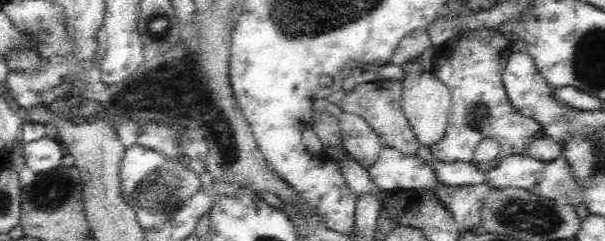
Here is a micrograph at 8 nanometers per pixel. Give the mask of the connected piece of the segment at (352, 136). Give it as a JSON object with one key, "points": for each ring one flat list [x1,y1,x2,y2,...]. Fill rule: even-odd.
{"points":[[342,112,338,119,342,135,341,145,348,156,355,158,366,169,372,166,383,148,380,137,359,114]]}

